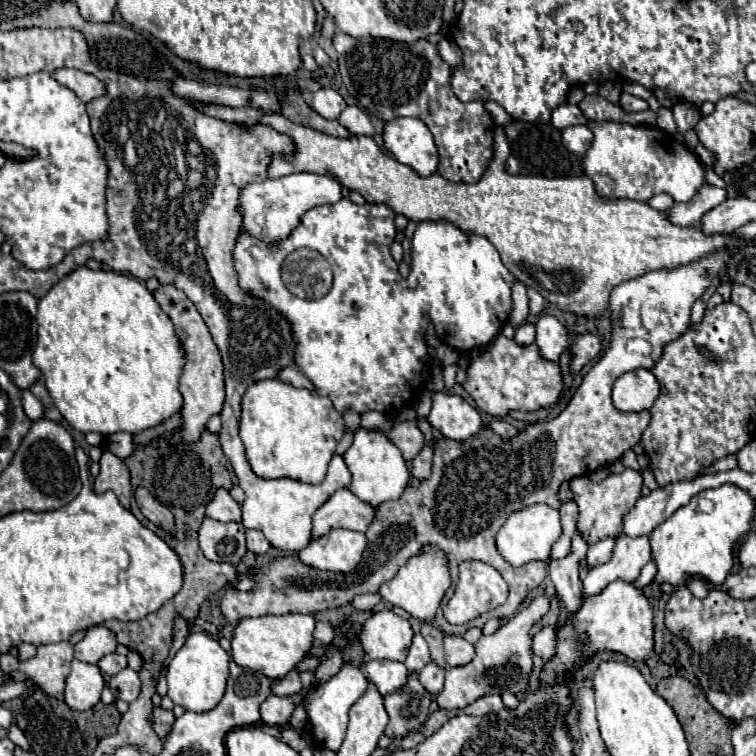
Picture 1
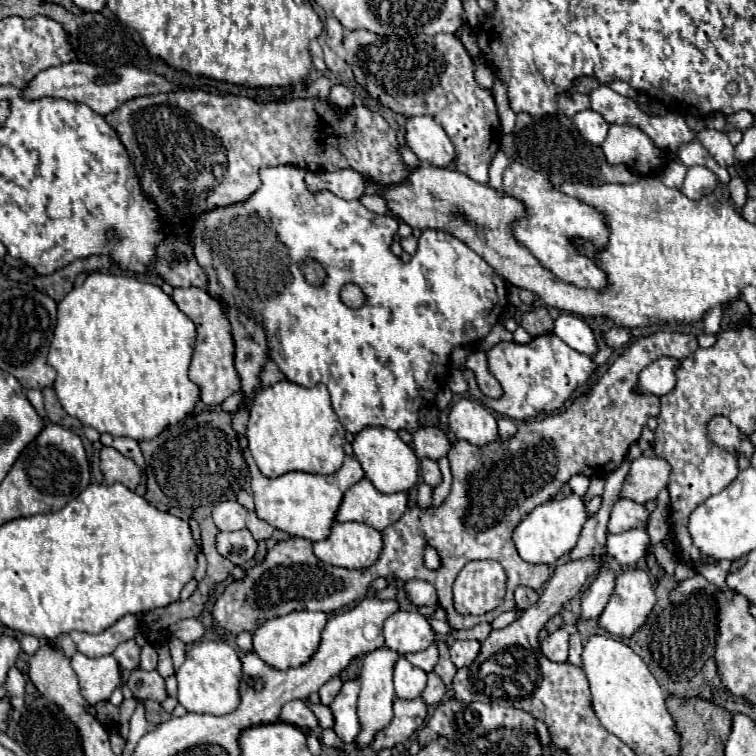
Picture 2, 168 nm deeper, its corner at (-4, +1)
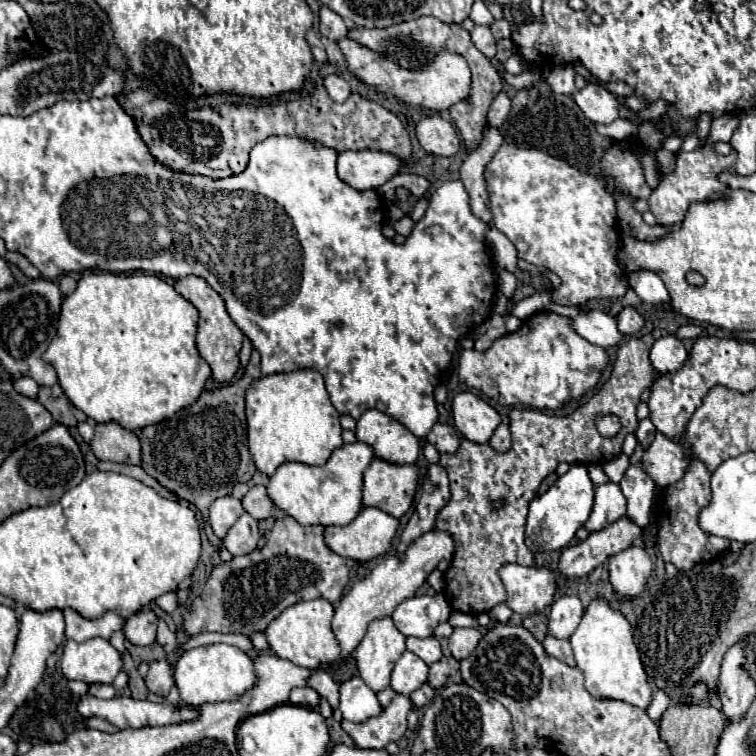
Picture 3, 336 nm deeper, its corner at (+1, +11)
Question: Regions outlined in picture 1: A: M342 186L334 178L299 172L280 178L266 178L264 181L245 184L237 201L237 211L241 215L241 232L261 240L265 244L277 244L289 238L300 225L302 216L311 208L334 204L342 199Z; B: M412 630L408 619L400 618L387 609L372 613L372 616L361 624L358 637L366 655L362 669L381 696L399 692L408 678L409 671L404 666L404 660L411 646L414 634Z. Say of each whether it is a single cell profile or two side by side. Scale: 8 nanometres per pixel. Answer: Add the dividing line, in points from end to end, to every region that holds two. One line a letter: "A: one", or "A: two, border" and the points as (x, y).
A: one
B: two, border (366, 660), (369, 658), (389, 659), (403, 663)

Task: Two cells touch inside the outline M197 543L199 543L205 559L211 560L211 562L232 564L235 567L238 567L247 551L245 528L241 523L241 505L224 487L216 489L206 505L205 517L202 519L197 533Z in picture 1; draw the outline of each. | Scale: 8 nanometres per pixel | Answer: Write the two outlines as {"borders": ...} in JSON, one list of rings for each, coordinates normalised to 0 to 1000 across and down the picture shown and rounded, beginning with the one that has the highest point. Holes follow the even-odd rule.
{"borders":[[[[290,644],[271,672],[271,684],[287,688],[287,690],[316,690],[319,692],[319,668],[312,664],[304,649]]],[[[270,684],[261,705],[261,718],[271,739],[315,750],[327,729],[324,698],[316,690],[287,690]]]]}

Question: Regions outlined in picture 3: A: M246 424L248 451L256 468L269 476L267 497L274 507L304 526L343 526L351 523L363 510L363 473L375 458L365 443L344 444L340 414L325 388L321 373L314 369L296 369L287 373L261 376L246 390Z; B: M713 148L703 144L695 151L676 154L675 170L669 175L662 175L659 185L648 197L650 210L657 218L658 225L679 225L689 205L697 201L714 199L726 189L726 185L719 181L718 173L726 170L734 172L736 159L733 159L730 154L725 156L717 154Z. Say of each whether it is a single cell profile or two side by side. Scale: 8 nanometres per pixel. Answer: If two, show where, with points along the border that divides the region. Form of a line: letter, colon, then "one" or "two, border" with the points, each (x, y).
A: two, border (343, 444), (320, 465), (287, 461), (283, 462), (270, 476)
B: one

